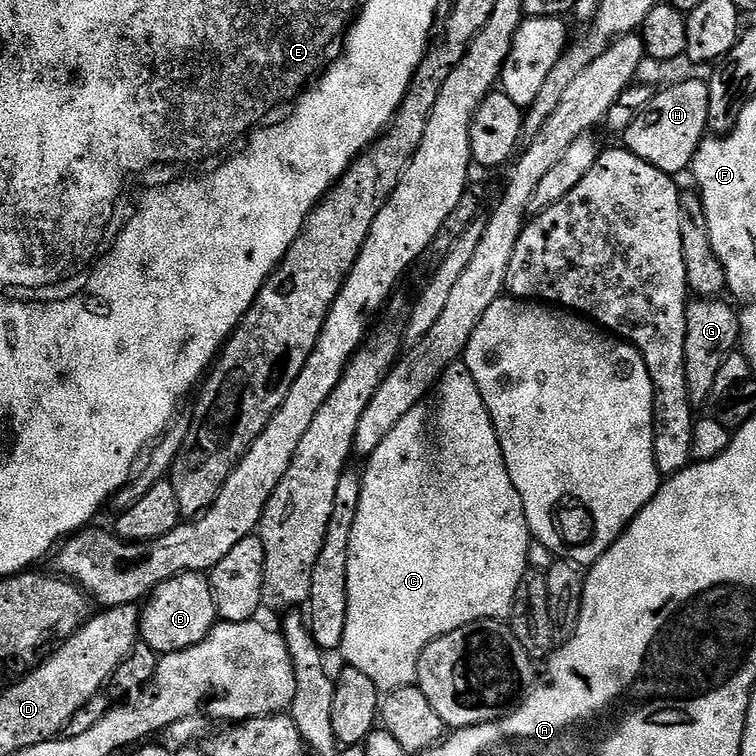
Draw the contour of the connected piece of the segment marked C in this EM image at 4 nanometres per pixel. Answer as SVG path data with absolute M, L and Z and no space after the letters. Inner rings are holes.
M464 363L451 364L440 377L426 406L410 410L386 438L382 438L382 446L367 457L368 469L362 472L362 498L358 502L358 510L354 518L354 526L350 534L350 562L348 563L348 609L346 610L346 634L342 638L338 652L344 655L344 664L354 670L362 670L374 686L385 693L395 688L411 688L416 684L418 662L422 658L422 650L431 640L450 634L467 624L479 620L504 620L511 617L514 606L514 594L518 594L518 582L531 569L546 572L555 563L556 557L548 547L532 539L532 531L526 522L526 510L522 510L522 498L518 498L518 490L514 490L514 482L510 482L510 474L504 465L504 455L500 449L500 439L492 425L490 414L482 402L482 394L478 394L478 386Z

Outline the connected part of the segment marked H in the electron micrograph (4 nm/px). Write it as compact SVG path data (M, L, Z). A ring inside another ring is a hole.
M684 80L681 84L672 84L669 88L661 87L653 95L638 118L622 133L623 147L638 154L650 166L669 174L687 173L692 167L692 158L701 141L708 132L708 111L710 110L710 90L701 80Z

